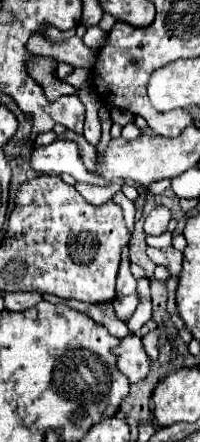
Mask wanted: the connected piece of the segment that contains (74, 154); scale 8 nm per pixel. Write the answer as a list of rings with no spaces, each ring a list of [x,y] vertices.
[[[57,140],[47,146],[35,146],[31,152],[31,168],[39,174],[69,174],[77,182],[93,182],[93,184],[107,184],[97,180],[95,176],[87,174],[77,144],[71,140]]]

